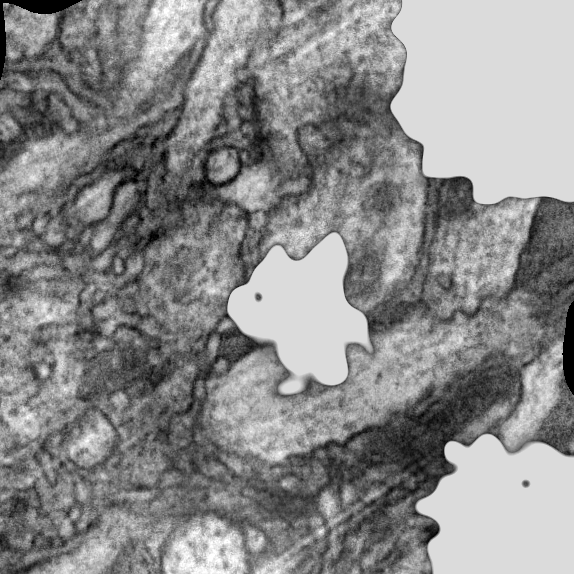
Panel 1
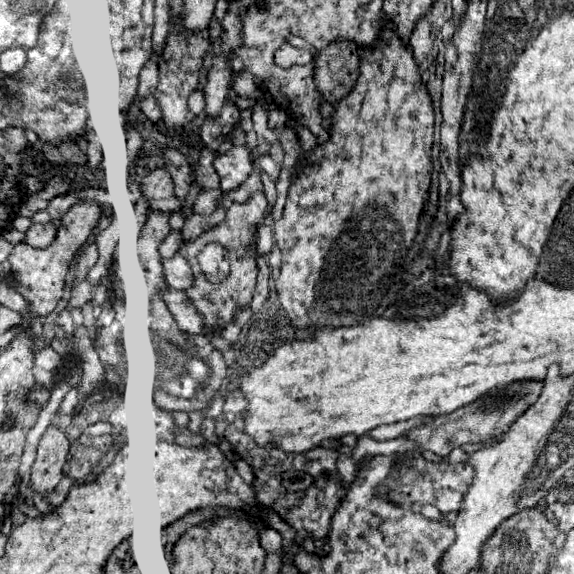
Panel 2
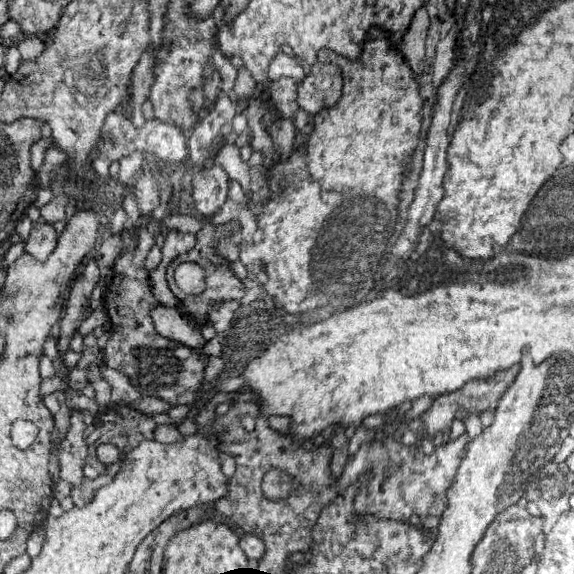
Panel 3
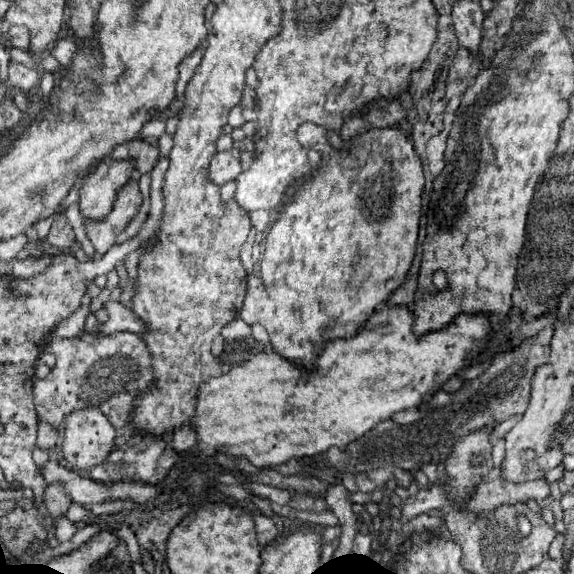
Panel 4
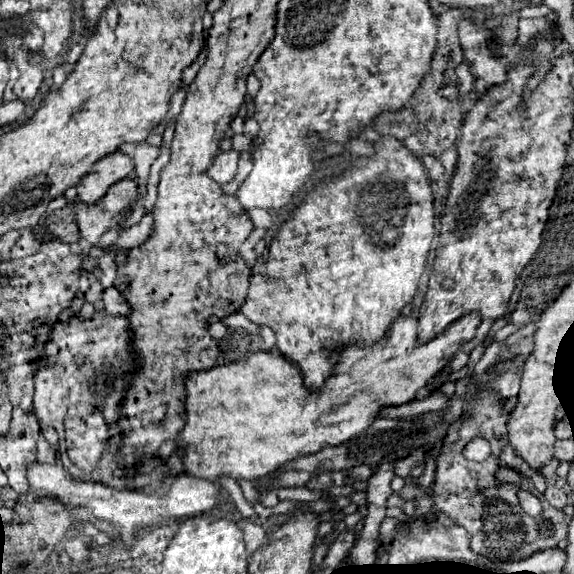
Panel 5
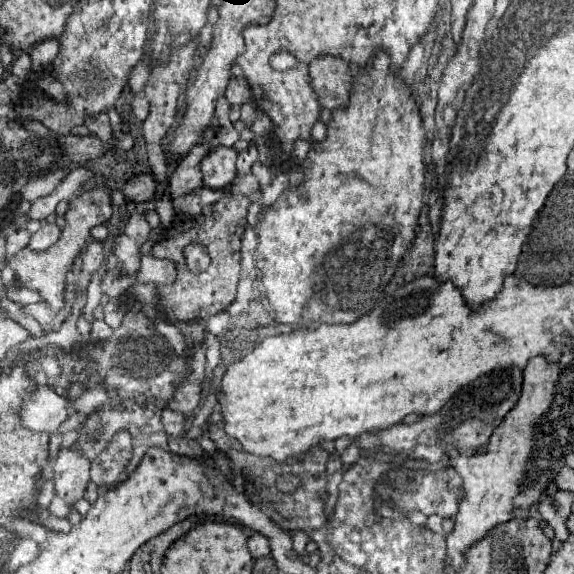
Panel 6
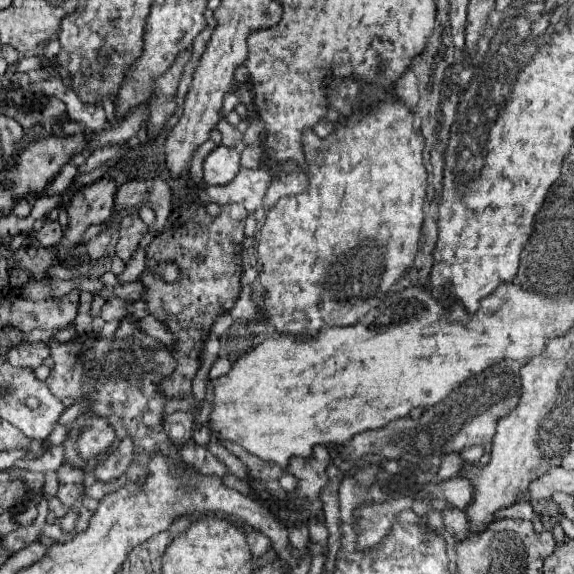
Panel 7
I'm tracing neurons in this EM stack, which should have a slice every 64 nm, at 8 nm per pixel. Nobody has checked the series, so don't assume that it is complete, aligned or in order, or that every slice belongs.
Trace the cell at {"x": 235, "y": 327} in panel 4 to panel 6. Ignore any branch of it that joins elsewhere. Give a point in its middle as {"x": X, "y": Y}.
{"x": 219, "y": 322}

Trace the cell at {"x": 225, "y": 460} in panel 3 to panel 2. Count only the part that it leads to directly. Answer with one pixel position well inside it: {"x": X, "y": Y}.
{"x": 243, "y": 468}

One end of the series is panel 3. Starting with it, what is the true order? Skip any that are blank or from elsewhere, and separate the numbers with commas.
3, 2, 6, 7, 1, 4, 5

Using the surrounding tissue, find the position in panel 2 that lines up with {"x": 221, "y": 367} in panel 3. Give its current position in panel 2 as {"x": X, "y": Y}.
{"x": 232, "y": 371}

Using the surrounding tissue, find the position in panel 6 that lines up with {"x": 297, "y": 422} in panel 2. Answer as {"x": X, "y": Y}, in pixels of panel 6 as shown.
{"x": 287, "y": 420}

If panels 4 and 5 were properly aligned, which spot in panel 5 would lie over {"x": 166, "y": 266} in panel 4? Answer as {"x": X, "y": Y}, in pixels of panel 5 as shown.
{"x": 161, "y": 258}

